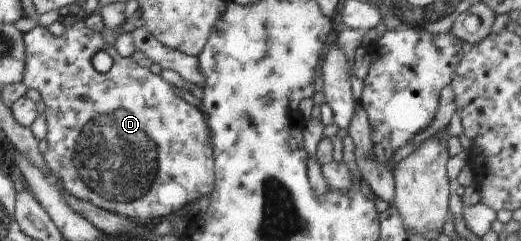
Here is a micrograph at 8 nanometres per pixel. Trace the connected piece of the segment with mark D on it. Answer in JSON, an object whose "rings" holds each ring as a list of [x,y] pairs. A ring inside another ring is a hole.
{"rings":[[[83,20],[69,26],[59,37],[52,35],[48,28],[33,22],[24,32],[23,42],[25,43],[26,51],[25,70],[22,82],[26,84],[26,87],[34,88],[38,91],[46,106],[43,116],[46,119],[47,125],[45,138],[48,147],[47,151],[43,153],[43,158],[48,169],[55,175],[58,181],[61,181],[67,192],[70,192],[79,200],[90,202],[96,207],[118,214],[123,218],[130,217],[130,219],[139,219],[141,222],[148,221],[148,219],[156,219],[156,217],[166,217],[170,213],[174,213],[179,208],[182,208],[185,204],[196,203],[201,197],[210,195],[215,180],[211,131],[208,129],[202,112],[177,95],[177,92],[180,90],[179,88],[166,82],[160,74],[155,75],[152,73],[150,68],[141,67],[131,57],[121,57],[116,51],[115,46],[106,45],[104,34],[91,31],[86,27]],[[98,51],[106,51],[113,57],[111,69],[103,74],[96,71],[92,66],[92,57]]]}

